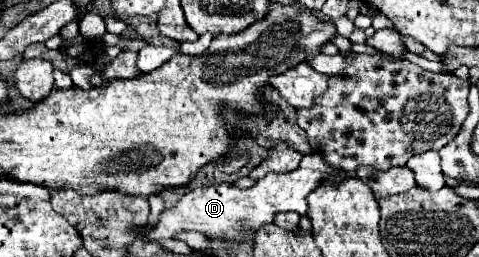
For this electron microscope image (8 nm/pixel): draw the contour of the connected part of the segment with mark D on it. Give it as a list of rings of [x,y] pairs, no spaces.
[[[306,154],[300,162],[300,166],[294,172],[270,172],[264,178],[260,178],[252,188],[242,190],[230,184],[216,184],[208,188],[196,188],[180,198],[180,202],[174,208],[168,208],[160,214],[160,222],[154,230],[142,230],[142,236],[148,240],[166,240],[174,238],[176,232],[182,230],[196,230],[206,236],[224,236],[224,238],[236,238],[240,230],[256,232],[260,226],[270,224],[274,220],[274,214],[294,210],[298,214],[306,214],[306,198],[316,186],[332,180],[334,184],[340,184],[344,178],[348,178],[348,172],[328,166],[322,154]]]

